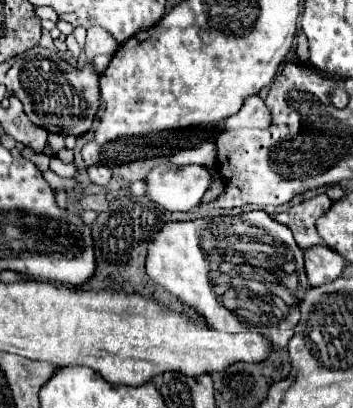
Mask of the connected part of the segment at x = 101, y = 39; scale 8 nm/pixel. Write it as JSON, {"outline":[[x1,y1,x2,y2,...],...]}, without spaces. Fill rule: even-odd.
{"outline":[[91,27,87,29,87,41,85,41,85,55,87,59,93,59,97,55,113,55,113,51,117,49,117,41,113,39,113,35,101,27]]}

